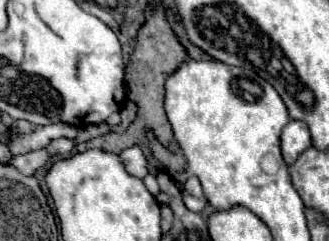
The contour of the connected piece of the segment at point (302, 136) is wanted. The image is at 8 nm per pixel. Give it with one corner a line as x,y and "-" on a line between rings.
291,121
281,133
281,151
287,165
293,165
295,159
311,147
309,127
303,121

